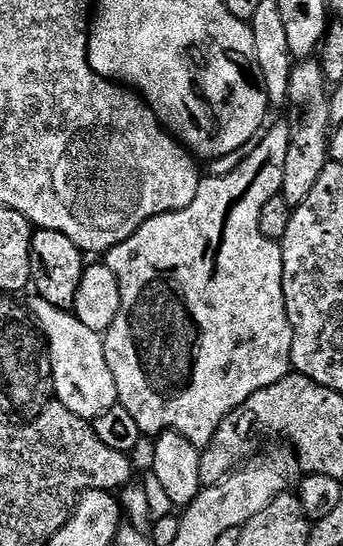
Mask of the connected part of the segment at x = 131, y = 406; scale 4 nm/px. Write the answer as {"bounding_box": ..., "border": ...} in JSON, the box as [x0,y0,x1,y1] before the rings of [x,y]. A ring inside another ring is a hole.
{"bounding_box":[103,123,293,449],"border":[[[277,123],[273,128],[270,126],[265,131],[263,141],[259,144],[259,149],[255,149],[255,153],[251,153],[251,157],[247,157],[247,161],[243,161],[243,165],[239,165],[239,169],[235,169],[231,173],[227,173],[223,177],[205,177],[202,178],[199,189],[195,193],[195,201],[191,201],[191,205],[187,205],[182,211],[172,211],[171,213],[163,213],[159,217],[151,217],[140,229],[131,237],[127,237],[127,241],[123,241],[119,245],[115,245],[110,251],[104,252],[103,262],[106,267],[111,269],[111,273],[115,273],[115,277],[119,281],[119,297],[121,304],[119,305],[119,317],[115,317],[115,321],[110,325],[109,330],[104,332],[105,340],[105,356],[107,357],[107,365],[111,369],[111,377],[115,377],[115,385],[117,386],[117,397],[120,406],[127,409],[127,413],[131,413],[131,417],[135,417],[135,422],[139,424],[142,436],[156,437],[163,431],[174,431],[183,437],[187,437],[187,441],[191,441],[191,445],[198,449],[205,449],[210,446],[215,437],[215,433],[219,429],[219,425],[232,411],[239,409],[243,405],[243,401],[247,401],[247,397],[251,397],[251,393],[259,393],[259,389],[267,389],[267,385],[275,385],[275,381],[279,381],[283,376],[290,374],[293,366],[293,358],[291,357],[291,349],[293,348],[293,330],[291,329],[291,321],[287,317],[287,309],[285,308],[285,298],[283,297],[283,253],[281,252],[280,242],[276,239],[268,239],[261,232],[261,215],[265,212],[272,199],[281,195],[281,186],[283,185],[283,169],[287,165],[287,149],[291,138],[291,127],[285,123]]]}

